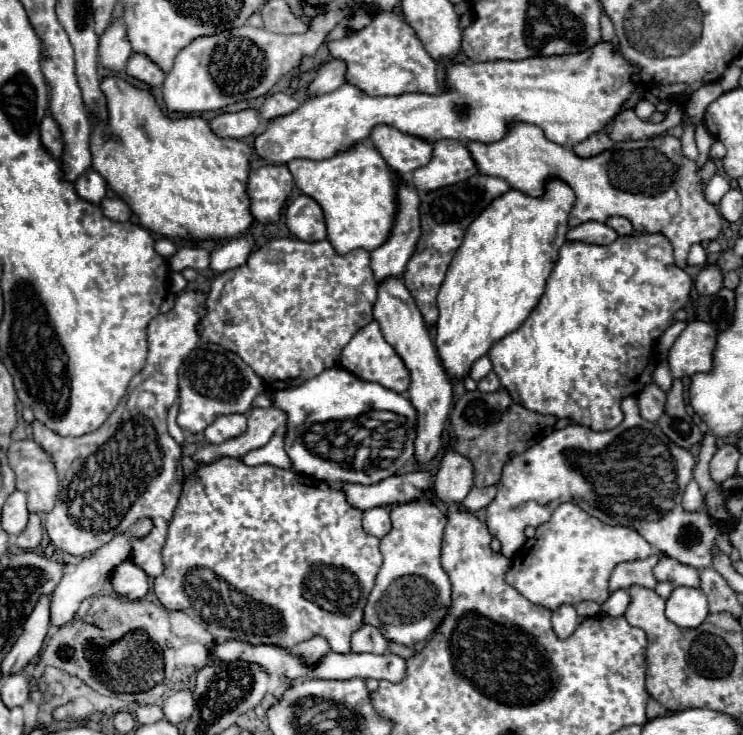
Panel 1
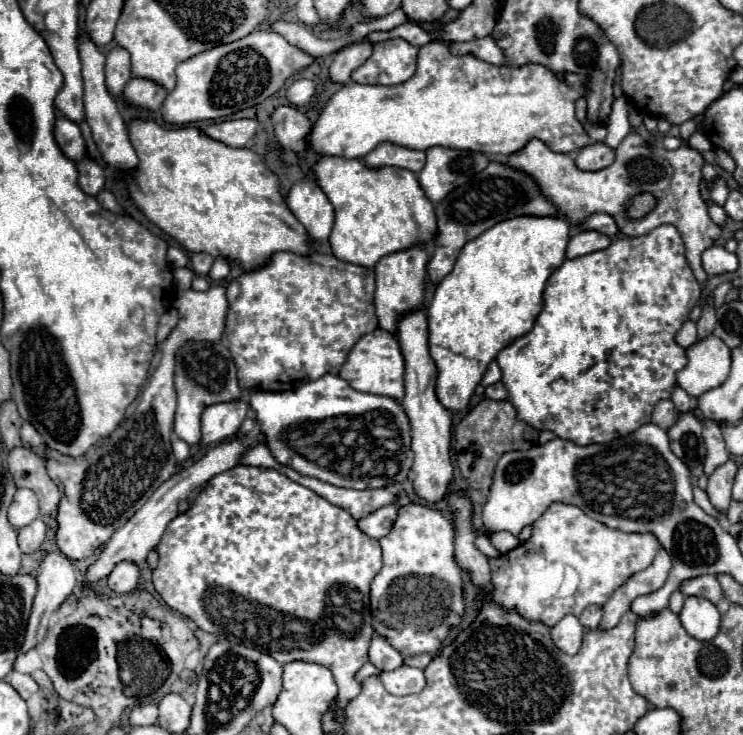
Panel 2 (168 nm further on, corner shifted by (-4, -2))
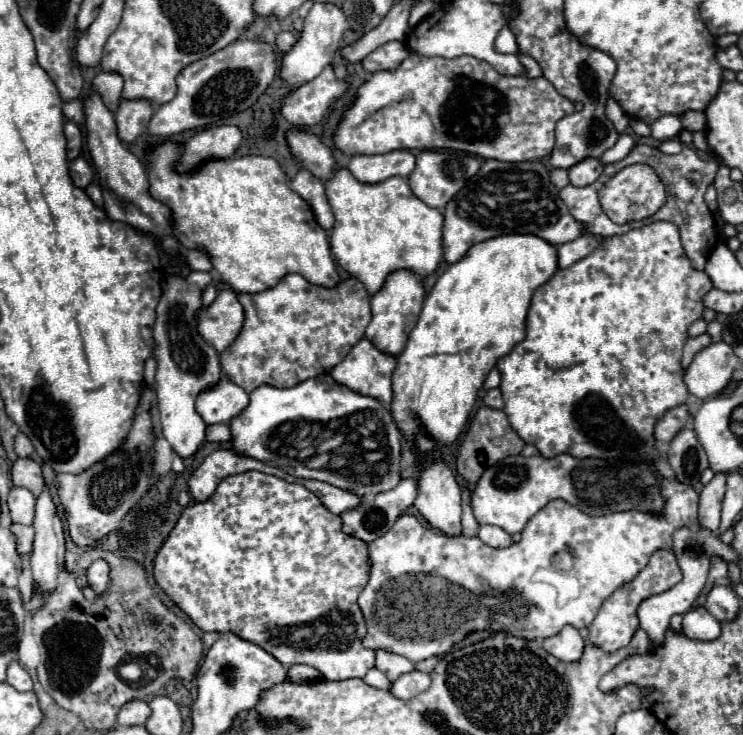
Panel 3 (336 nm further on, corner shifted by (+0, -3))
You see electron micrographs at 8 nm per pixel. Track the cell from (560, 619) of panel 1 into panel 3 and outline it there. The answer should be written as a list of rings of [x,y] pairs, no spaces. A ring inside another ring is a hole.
[[[570,625],[564,627],[556,637],[544,639],[544,649],[548,653],[552,653],[556,659],[566,661],[566,663],[578,661],[582,657],[582,653],[584,653],[584,647],[586,647],[586,643],[580,637],[578,629],[570,627]]]

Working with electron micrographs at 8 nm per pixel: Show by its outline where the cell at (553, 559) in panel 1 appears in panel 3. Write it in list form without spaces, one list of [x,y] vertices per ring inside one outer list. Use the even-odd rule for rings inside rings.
[[[662,479],[660,493],[662,493],[662,497],[666,501],[666,505],[664,505],[664,509],[660,513],[640,513],[638,509],[630,509],[630,511],[624,511],[624,513],[608,513],[608,515],[600,515],[600,517],[586,515],[580,509],[568,505],[566,501],[554,499],[554,501],[550,501],[542,511],[538,511],[528,521],[528,525],[522,531],[522,539],[518,543],[512,543],[510,547],[504,547],[504,549],[492,549],[486,543],[482,543],[478,537],[464,537],[464,535],[460,535],[460,537],[446,537],[446,535],[442,535],[442,533],[426,527],[424,523],[420,523],[416,517],[404,513],[384,537],[378,537],[376,541],[372,541],[368,545],[370,579],[368,579],[368,585],[364,587],[364,591],[358,597],[358,607],[362,609],[362,615],[366,619],[366,629],[368,629],[362,645],[366,649],[372,649],[372,651],[384,649],[388,653],[398,653],[398,655],[404,655],[406,659],[410,659],[412,663],[418,663],[418,661],[424,661],[424,659],[430,659],[430,657],[438,657],[438,655],[448,653],[454,645],[462,643],[474,631],[490,629],[492,633],[506,631],[506,633],[512,633],[514,637],[520,637],[520,639],[546,639],[546,637],[554,637],[556,633],[560,633],[560,629],[564,625],[572,625],[576,629],[588,627],[594,621],[594,617],[596,617],[600,605],[604,603],[604,599],[610,597],[618,587],[622,587],[628,581],[632,581],[646,567],[646,563],[648,563],[648,559],[650,559],[650,555],[654,551],[658,551],[658,549],[668,549],[670,551],[672,549],[672,533],[676,529],[696,525],[698,493],[692,487],[682,485],[678,481]]]

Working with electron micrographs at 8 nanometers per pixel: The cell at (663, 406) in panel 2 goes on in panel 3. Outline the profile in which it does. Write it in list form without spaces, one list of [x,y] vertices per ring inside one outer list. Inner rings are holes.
[[[680,405],[680,407],[670,409],[670,411],[656,423],[656,431],[654,431],[656,441],[658,441],[658,443],[668,443],[668,441],[672,441],[672,437],[674,437],[680,429],[688,427],[690,423],[692,423],[692,411],[690,411],[688,405]]]

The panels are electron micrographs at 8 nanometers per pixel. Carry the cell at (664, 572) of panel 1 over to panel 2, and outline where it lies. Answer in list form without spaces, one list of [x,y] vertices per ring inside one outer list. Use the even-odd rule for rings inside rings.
[[[696,576],[692,580],[684,580],[684,584],[680,584],[680,592],[684,596],[702,596],[714,604],[722,598],[722,590],[716,576]]]

